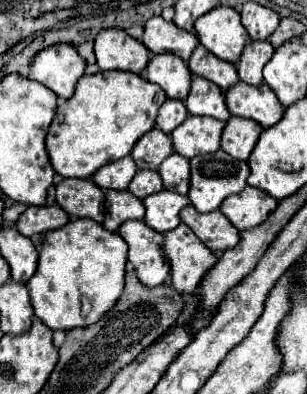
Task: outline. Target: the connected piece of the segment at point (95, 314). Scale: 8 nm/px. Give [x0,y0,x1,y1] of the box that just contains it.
[28,220,128,330]

